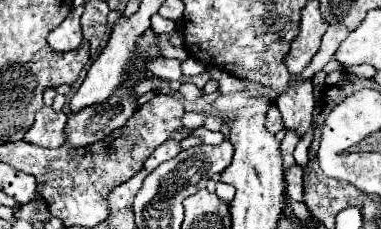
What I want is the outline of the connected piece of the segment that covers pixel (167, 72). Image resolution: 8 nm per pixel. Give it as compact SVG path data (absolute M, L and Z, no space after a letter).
M160 57L150 60L146 66L153 75L169 82L179 80L182 76L181 62L177 59Z

